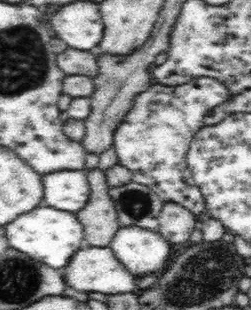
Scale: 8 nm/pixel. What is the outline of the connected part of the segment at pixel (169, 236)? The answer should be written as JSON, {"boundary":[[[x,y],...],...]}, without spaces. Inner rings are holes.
{"boundary":[[[164,203],[158,220],[159,233],[171,244],[180,244],[195,236],[195,214],[181,204]]]}

